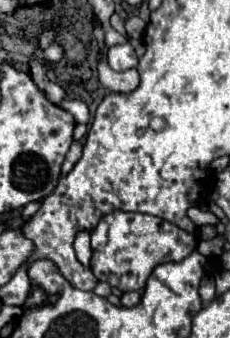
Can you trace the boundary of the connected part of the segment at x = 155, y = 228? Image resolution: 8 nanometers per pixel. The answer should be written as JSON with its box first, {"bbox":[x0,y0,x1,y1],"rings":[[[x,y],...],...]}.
{"bbox":[90,212,196,292],"rings":[[[110,212],[100,218],[100,222],[90,232],[92,260],[90,270],[102,282],[108,282],[112,288],[122,292],[138,290],[142,292],[148,280],[148,274],[160,262],[180,262],[192,250],[196,250],[196,236],[182,230],[180,226],[140,212]]]}

